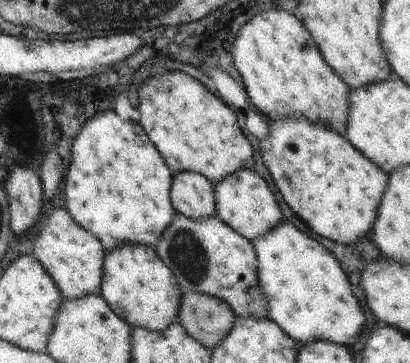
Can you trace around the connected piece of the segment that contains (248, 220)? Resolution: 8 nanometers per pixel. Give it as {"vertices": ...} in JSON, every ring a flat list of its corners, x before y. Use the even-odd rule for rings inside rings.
{"vertices":[[250,167,240,169,213,185,217,216,250,242,265,237,281,223,282,210,264,178]]}

